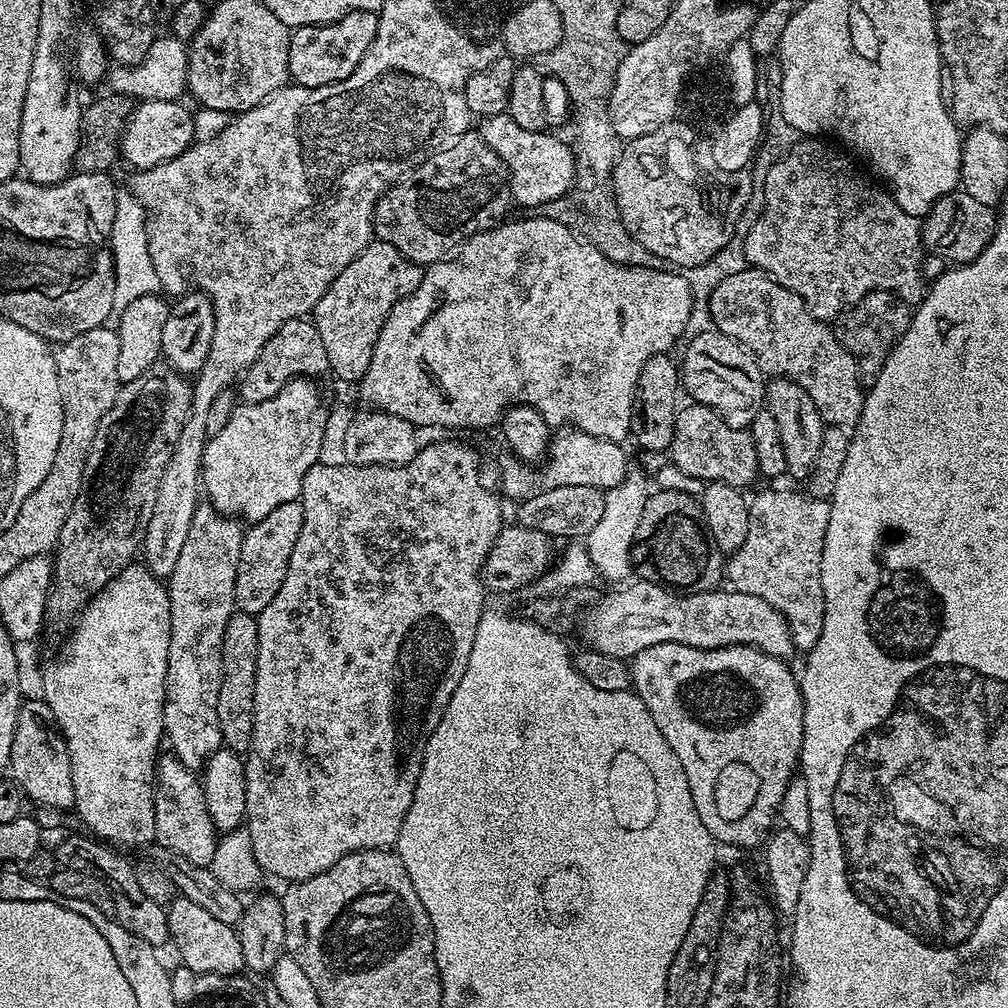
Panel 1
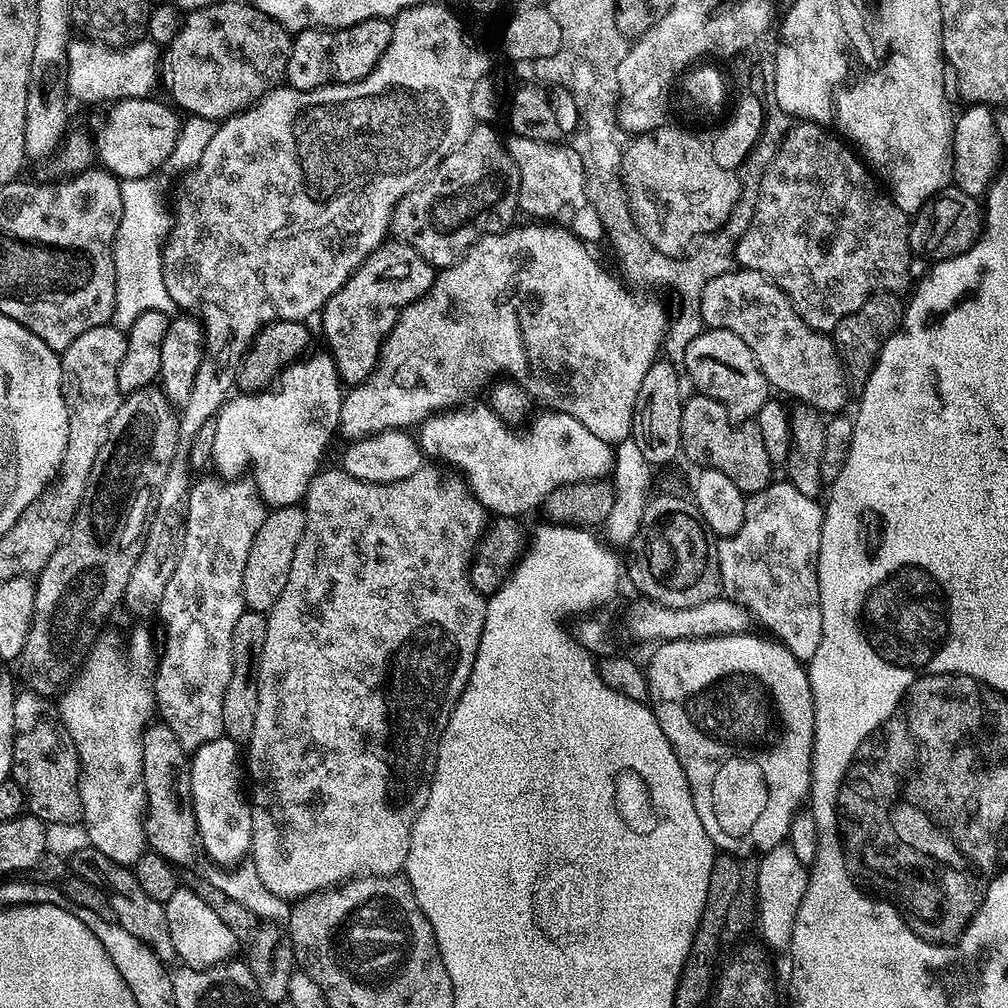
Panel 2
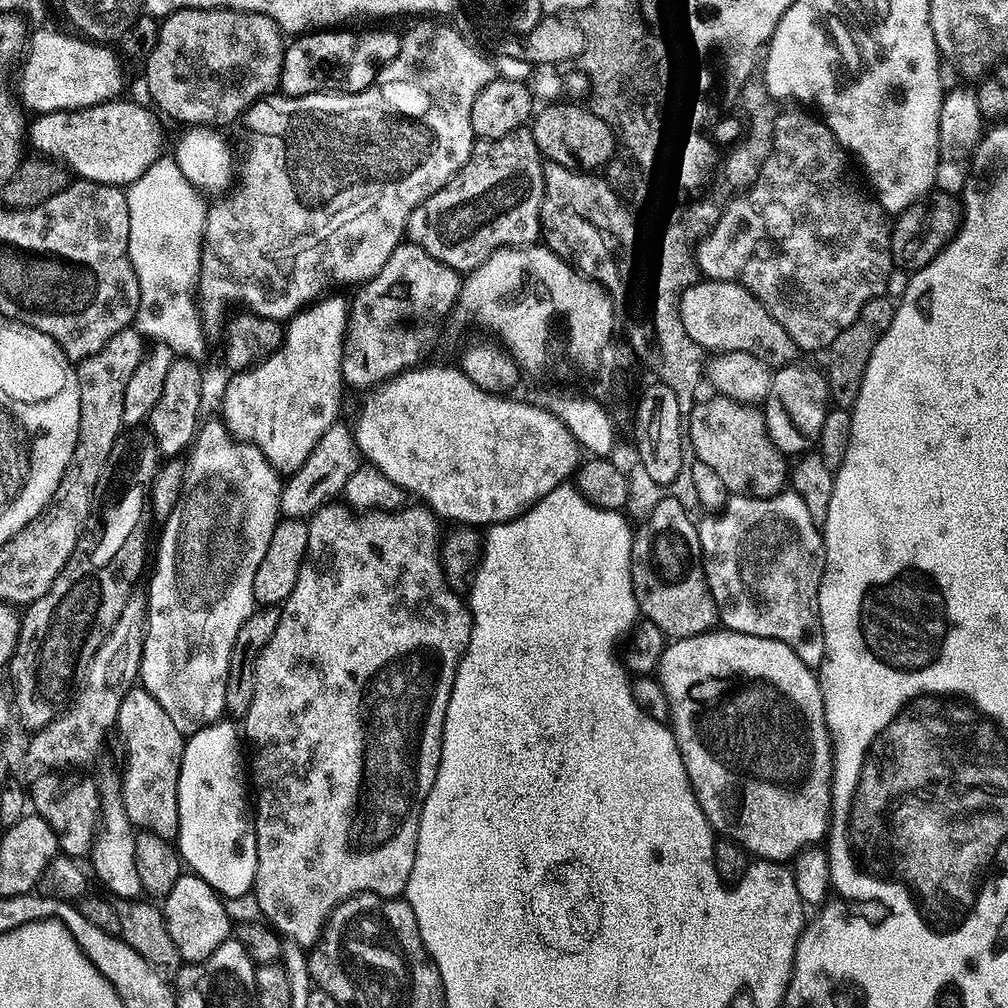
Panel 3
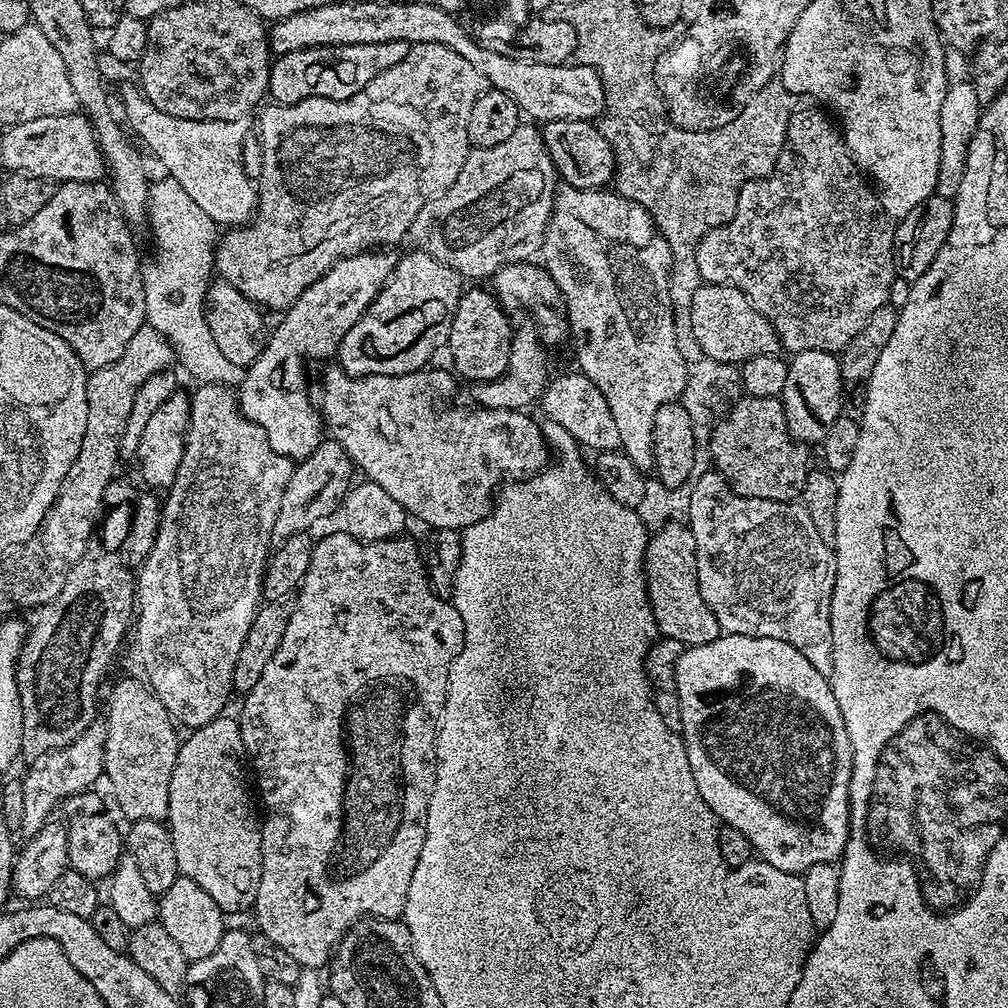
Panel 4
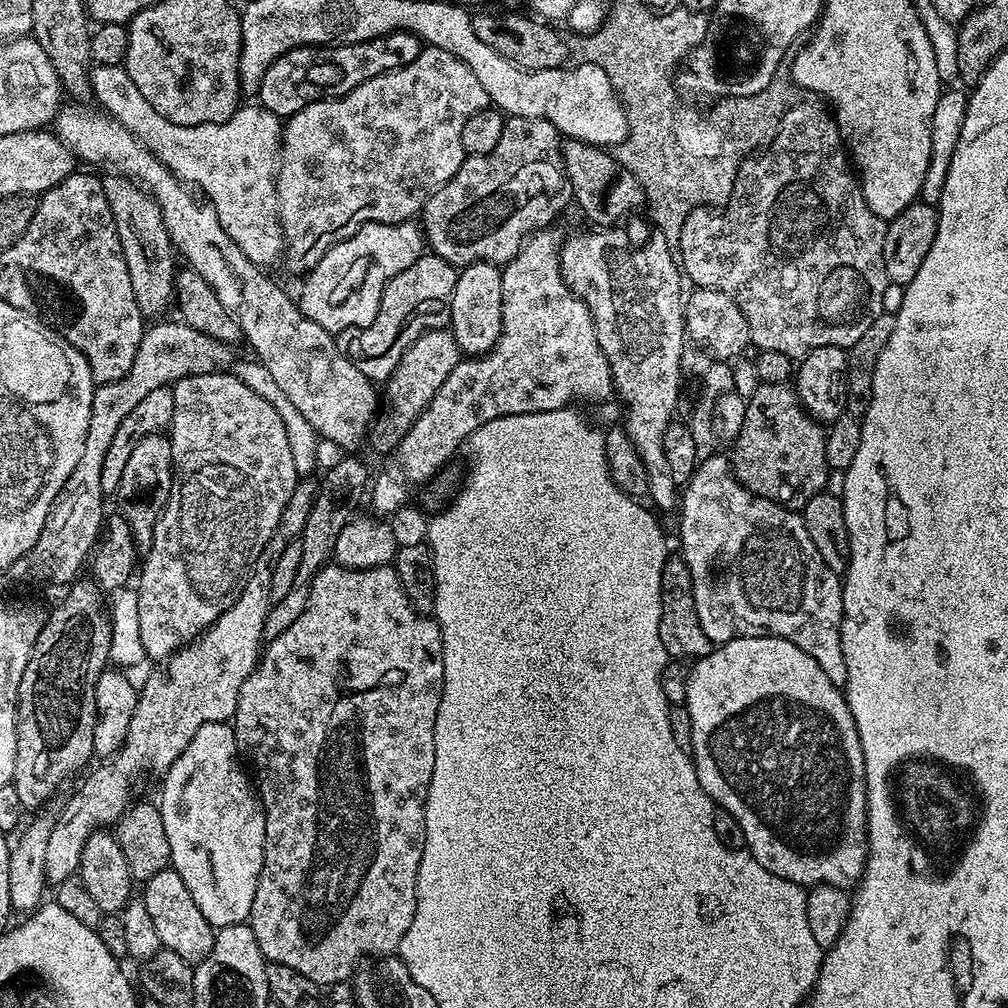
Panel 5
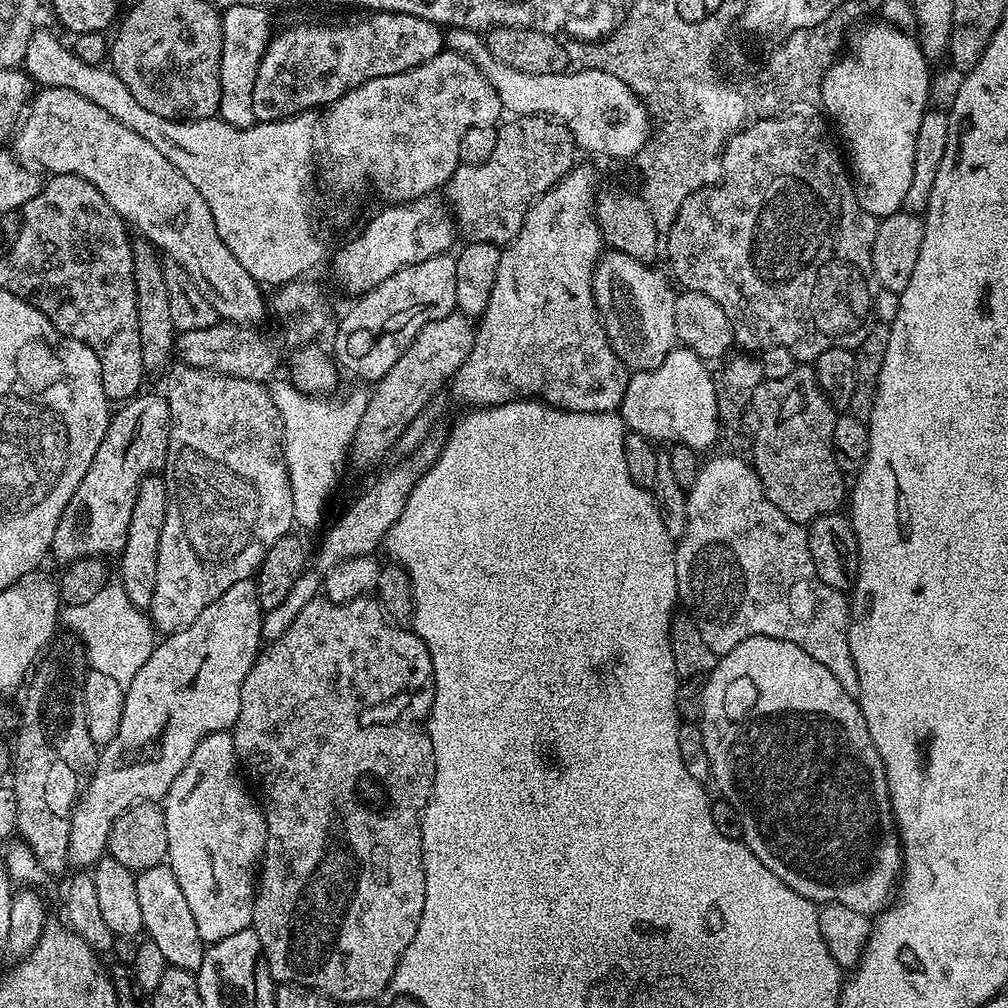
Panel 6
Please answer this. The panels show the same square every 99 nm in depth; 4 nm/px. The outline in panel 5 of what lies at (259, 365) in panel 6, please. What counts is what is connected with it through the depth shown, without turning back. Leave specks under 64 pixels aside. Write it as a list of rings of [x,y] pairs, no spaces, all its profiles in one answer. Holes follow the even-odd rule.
[[[168,319],[149,323],[145,327],[142,342],[138,342],[138,354],[134,354],[134,366],[130,366],[125,376],[118,378],[118,382],[95,385],[90,406],[90,430],[86,432],[86,450],[82,450],[82,458],[78,458],[74,474],[66,478],[62,490],[56,495],[38,542],[34,542],[27,554],[8,567],[7,579],[71,585],[81,575],[80,567],[83,564],[85,567],[105,527],[106,493],[102,486],[102,462],[126,414],[130,414],[130,410],[134,410],[134,406],[138,406],[138,402],[142,402],[142,398],[153,390],[167,388],[187,376],[222,372],[233,367],[233,345],[210,338],[179,319]]]

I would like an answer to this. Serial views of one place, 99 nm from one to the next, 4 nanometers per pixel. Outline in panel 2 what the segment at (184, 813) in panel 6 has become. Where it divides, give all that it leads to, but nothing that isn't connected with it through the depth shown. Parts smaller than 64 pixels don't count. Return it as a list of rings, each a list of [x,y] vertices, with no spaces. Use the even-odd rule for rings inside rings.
[[[222,735],[195,749],[190,756],[190,786],[192,787],[192,814],[196,819],[199,847],[216,866],[236,866],[252,850],[252,806],[246,795],[246,780],[242,775],[242,752],[237,741]]]

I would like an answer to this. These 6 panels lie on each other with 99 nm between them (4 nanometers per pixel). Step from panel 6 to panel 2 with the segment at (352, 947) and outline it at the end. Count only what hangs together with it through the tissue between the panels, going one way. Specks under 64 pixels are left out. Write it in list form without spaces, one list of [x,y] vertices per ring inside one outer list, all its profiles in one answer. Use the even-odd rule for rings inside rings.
[[[422,466],[410,478],[402,478],[398,482],[390,484],[370,484],[353,478],[344,472],[343,467],[328,468],[317,471],[308,483],[308,491],[304,493],[302,507],[306,514],[306,530],[302,542],[298,542],[298,550],[294,550],[294,562],[290,566],[290,578],[286,578],[286,587],[282,594],[278,594],[278,602],[266,613],[268,625],[266,626],[266,642],[262,645],[262,654],[258,662],[258,714],[254,714],[254,734],[246,741],[246,776],[250,781],[250,803],[252,806],[252,850],[250,863],[256,868],[258,878],[262,880],[271,894],[289,902],[297,898],[305,898],[313,893],[322,892],[329,888],[335,888],[349,880],[361,876],[394,876],[403,869],[408,851],[410,850],[410,834],[412,824],[418,818],[422,810],[424,800],[428,797],[428,782],[436,765],[436,747],[440,741],[440,735],[448,721],[448,715],[452,712],[452,705],[460,696],[460,691],[466,686],[468,675],[474,664],[478,642],[482,636],[484,622],[486,620],[486,600],[481,593],[474,590],[474,586],[468,581],[468,566],[470,557],[478,543],[478,539],[486,528],[486,513],[484,507],[478,503],[461,483],[442,482],[435,474]]]

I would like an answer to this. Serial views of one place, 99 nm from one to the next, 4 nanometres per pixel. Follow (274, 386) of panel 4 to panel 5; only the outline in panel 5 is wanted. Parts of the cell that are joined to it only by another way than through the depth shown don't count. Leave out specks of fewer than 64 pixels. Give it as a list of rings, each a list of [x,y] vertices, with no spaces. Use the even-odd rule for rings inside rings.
[[[419,223],[367,224],[350,238],[339,240],[303,277],[298,303],[301,312],[333,334],[365,328],[374,322],[386,286],[402,270],[425,255],[424,229]]]

